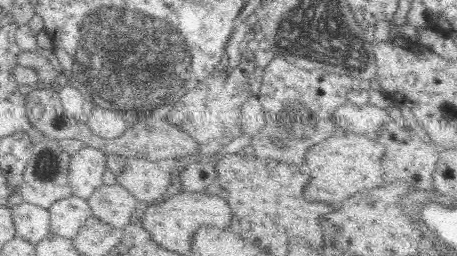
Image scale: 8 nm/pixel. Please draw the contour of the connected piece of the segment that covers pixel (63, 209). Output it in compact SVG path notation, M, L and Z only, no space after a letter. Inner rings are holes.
M75 195L57 200L47 210L51 212L50 232L58 236L73 239L78 230L90 218L91 207L87 200Z

